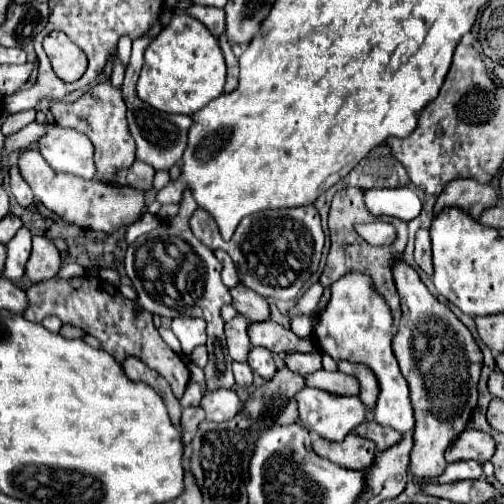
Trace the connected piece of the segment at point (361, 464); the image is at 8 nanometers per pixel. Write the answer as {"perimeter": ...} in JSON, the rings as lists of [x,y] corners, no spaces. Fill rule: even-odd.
{"perimeter":[[[349,433],[339,443],[315,439],[313,447],[315,447],[315,453],[319,453],[321,457],[329,459],[331,463],[335,463],[339,467],[369,471],[375,463],[375,443],[371,443],[371,439],[363,439],[355,433]]]}

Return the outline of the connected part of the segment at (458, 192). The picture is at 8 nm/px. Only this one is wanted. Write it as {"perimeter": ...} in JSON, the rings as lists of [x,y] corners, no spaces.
{"perimeter":[[[455,179],[447,183],[443,193],[437,197],[433,215],[439,215],[445,207],[457,207],[471,219],[479,219],[483,209],[497,203],[497,191],[491,185],[475,183],[475,179]]]}

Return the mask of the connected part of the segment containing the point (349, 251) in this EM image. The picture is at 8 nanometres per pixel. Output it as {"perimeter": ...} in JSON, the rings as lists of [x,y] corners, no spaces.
{"perimeter":[[[349,187],[341,193],[337,193],[333,197],[333,203],[331,203],[331,211],[329,211],[329,231],[331,231],[331,251],[327,255],[327,265],[319,277],[319,283],[327,289],[333,281],[341,279],[343,275],[347,273],[365,273],[371,277],[373,281],[373,287],[375,291],[387,301],[389,309],[391,309],[391,315],[393,315],[393,321],[397,323],[399,317],[401,317],[401,307],[399,307],[399,295],[395,291],[395,285],[393,285],[393,275],[391,275],[391,259],[393,257],[401,257],[403,249],[405,249],[405,243],[407,243],[407,223],[403,223],[401,219],[387,219],[383,217],[383,221],[391,223],[395,229],[397,229],[397,237],[393,241],[393,245],[385,245],[385,247],[373,247],[369,245],[365,239],[359,237],[359,233],[355,231],[355,223],[359,221],[365,221],[365,219],[379,219],[375,215],[371,215],[367,209],[365,209],[365,203],[363,203],[363,189],[357,189],[357,187]]]}

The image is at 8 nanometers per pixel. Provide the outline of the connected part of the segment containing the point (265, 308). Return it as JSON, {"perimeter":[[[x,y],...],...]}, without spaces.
{"perimeter":[[[241,283],[231,289],[233,307],[239,315],[243,315],[247,321],[265,321],[269,317],[269,305],[261,295],[255,295],[253,291],[247,291]]]}

